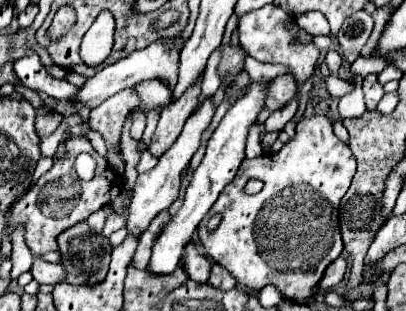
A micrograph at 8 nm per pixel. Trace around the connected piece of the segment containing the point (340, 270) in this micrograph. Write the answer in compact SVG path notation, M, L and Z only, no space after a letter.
M341 255L339 259L335 259L335 261L327 267L327 273L323 275L323 281L319 281L319 291L321 291L321 289L327 291L329 287L337 285L337 283L343 279L345 271L347 271L347 257Z

